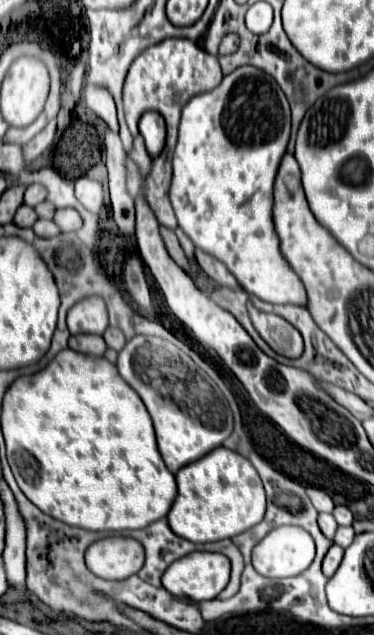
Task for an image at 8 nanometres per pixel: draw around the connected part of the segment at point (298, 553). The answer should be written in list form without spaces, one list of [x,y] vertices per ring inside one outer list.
[[[278,526],[252,550],[252,566],[266,578],[302,574],[314,560],[314,540],[298,526]]]

